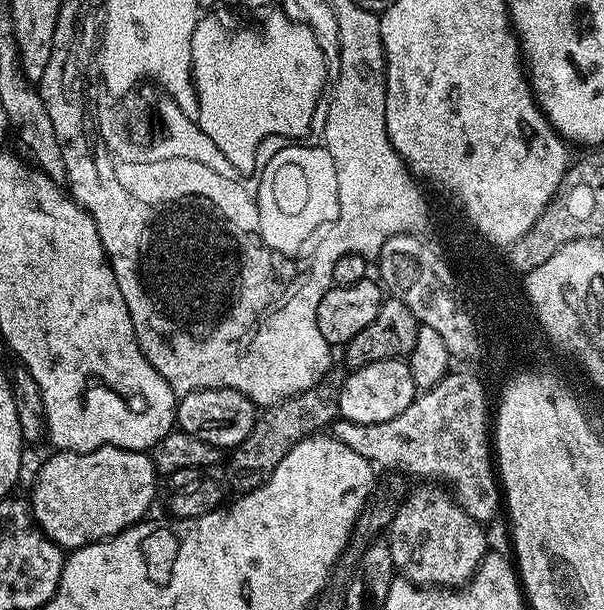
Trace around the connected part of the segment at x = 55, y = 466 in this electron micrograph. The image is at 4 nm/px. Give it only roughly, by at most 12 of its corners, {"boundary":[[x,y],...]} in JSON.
{"boundary":[[53,452],[32,485],[37,529],[65,551],[145,520],[147,452]]}

